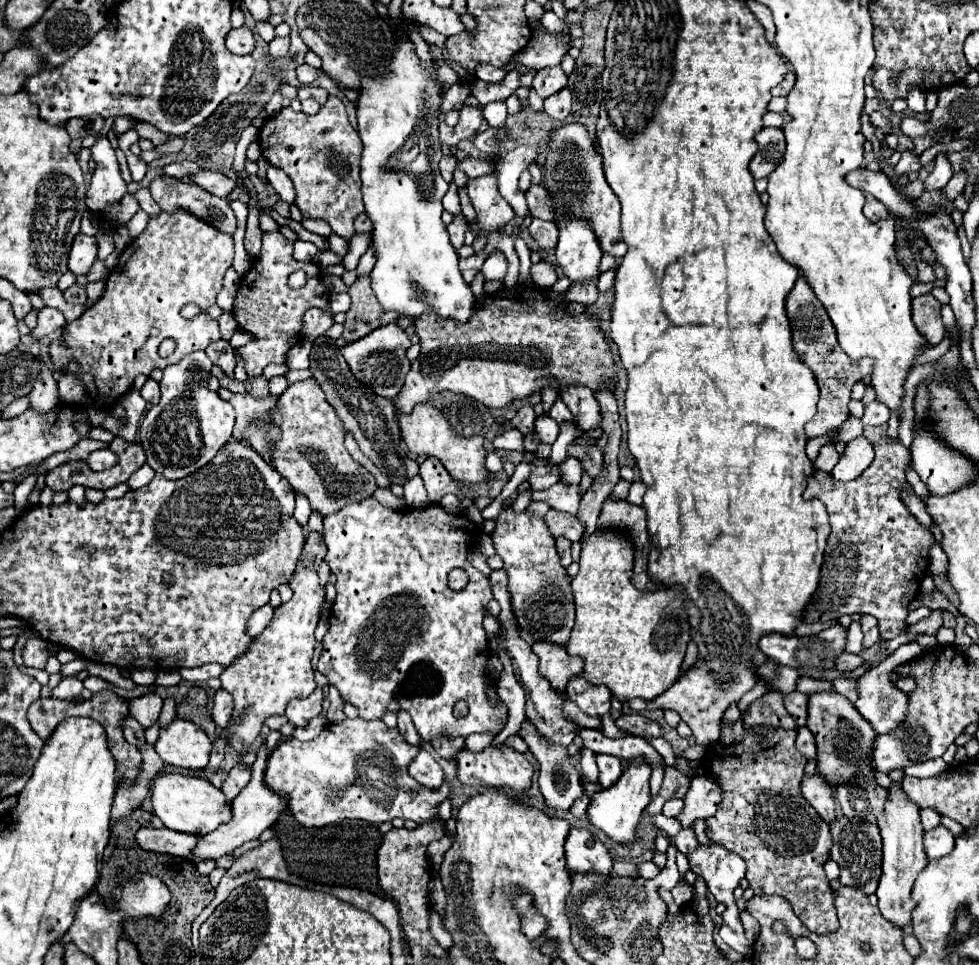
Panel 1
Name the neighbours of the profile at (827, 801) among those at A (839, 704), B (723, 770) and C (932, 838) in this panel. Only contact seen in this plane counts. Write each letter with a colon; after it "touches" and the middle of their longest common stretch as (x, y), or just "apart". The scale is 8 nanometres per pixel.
A: touches (825, 779)
B: touches (809, 803)
C: apart

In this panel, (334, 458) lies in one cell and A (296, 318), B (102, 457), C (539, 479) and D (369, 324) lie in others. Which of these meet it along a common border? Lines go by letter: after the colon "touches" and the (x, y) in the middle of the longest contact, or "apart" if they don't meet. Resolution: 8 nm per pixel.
A: apart
B: apart
C: apart
D: apart

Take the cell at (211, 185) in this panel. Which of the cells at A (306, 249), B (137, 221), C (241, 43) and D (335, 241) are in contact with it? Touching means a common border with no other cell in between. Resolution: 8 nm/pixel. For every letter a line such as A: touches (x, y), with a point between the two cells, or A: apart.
A: apart
B: apart
C: apart
D: apart

